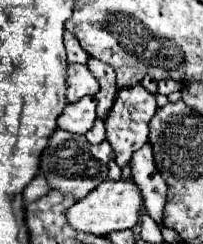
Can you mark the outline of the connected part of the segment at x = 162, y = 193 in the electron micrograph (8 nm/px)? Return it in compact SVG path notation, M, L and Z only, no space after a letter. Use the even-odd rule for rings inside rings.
M146 144L142 150L134 152L130 168L132 168L132 180L142 192L148 214L158 222L158 226L162 226L162 208L166 204L166 182L156 170L152 144Z

